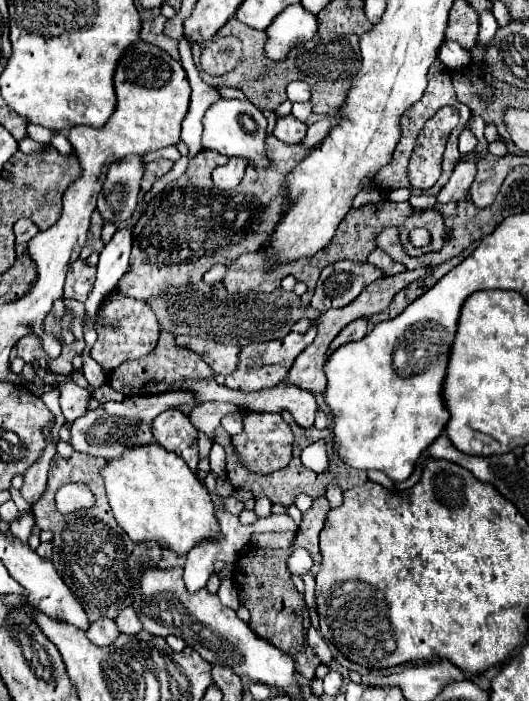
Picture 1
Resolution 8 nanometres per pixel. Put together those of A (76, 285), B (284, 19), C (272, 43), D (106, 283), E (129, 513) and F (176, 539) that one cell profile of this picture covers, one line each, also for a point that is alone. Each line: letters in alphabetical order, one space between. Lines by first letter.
A
B C
D
E F

